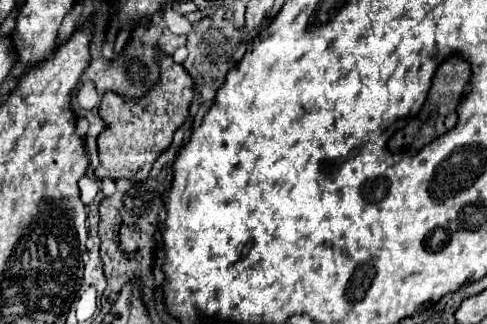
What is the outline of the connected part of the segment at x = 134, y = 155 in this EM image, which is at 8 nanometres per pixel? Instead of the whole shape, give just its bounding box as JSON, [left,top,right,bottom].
[94,55,194,181]

